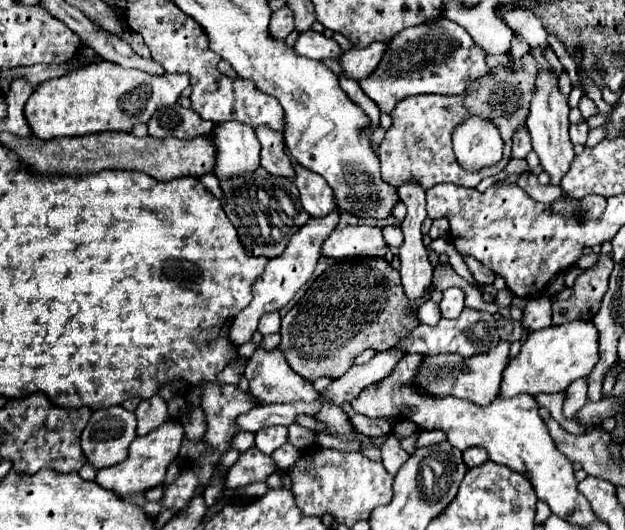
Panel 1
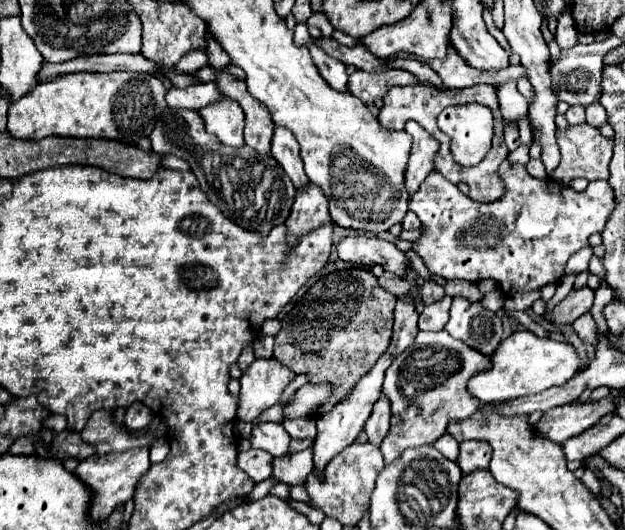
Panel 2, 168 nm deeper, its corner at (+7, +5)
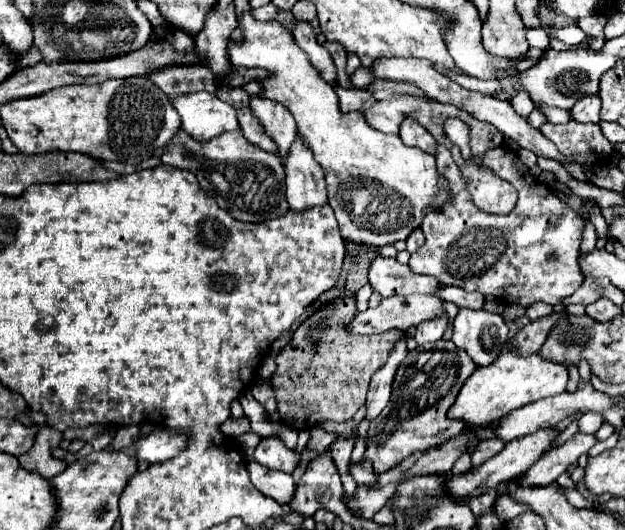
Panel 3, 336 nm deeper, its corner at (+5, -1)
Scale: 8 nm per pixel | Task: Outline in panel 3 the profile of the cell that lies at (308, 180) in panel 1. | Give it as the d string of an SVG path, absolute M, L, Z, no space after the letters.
M249 96L249 98L253 114L263 122L265 132L279 144L279 158L285 160L289 146L297 136L291 112L285 106L279 106L279 102L271 102L269 98L259 98L259 96Z

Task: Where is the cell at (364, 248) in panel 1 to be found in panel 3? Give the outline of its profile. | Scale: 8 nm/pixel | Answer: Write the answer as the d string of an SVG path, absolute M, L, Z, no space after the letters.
M375 258L369 266L369 284L373 292L379 292L381 298L397 294L435 294L441 284L431 276L413 274L409 266L399 264L395 258Z

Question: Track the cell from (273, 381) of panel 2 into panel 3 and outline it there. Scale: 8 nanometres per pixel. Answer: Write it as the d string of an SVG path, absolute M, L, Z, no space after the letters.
M229 418L229 420L225 420L219 428L223 430L223 434L225 434L225 436L241 436L241 434L245 434L245 432L249 432L249 430L251 430L251 426L249 426L249 420L247 420L247 418L239 418L239 420Z

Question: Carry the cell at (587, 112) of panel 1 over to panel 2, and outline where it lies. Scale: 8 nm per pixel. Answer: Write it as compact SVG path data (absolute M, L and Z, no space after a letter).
M593 102L593 104L585 106L585 114L587 114L587 122L589 122L591 126L595 126L595 128L607 122L605 108L601 108L601 104L599 104L599 102Z

